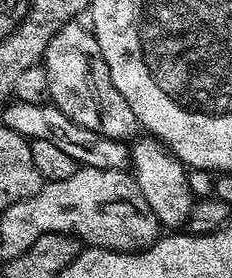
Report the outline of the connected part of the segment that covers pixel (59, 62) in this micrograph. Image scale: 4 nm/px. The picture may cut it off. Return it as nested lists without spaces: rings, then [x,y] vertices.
[[[73,21],[58,29],[44,51],[42,66],[48,74],[51,102],[59,111],[66,113],[66,117],[86,129],[94,129],[94,133],[102,137],[127,140],[137,134],[138,124],[134,113],[130,105],[126,105],[126,97],[114,89],[102,49],[98,49],[95,35],[85,24],[83,27],[80,21]]]

